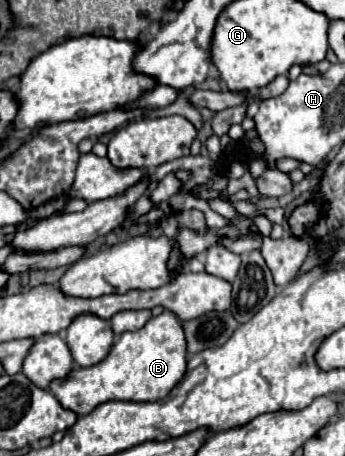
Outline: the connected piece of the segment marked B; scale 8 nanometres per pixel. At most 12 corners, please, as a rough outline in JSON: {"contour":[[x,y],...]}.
{"contour":[[173,312],[125,332],[109,356],[53,380],[77,416],[165,398],[187,368]]}

